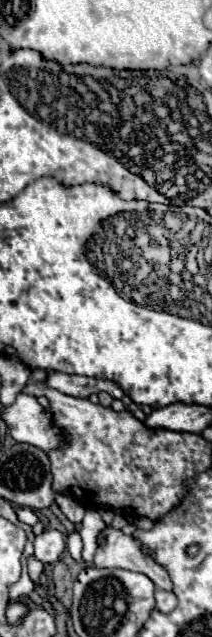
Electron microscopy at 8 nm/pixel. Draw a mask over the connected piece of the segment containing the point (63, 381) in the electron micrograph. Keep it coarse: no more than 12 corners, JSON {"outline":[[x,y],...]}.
{"outline":[[49,373],[45,385],[65,395],[87,399],[113,391],[109,381]]}

